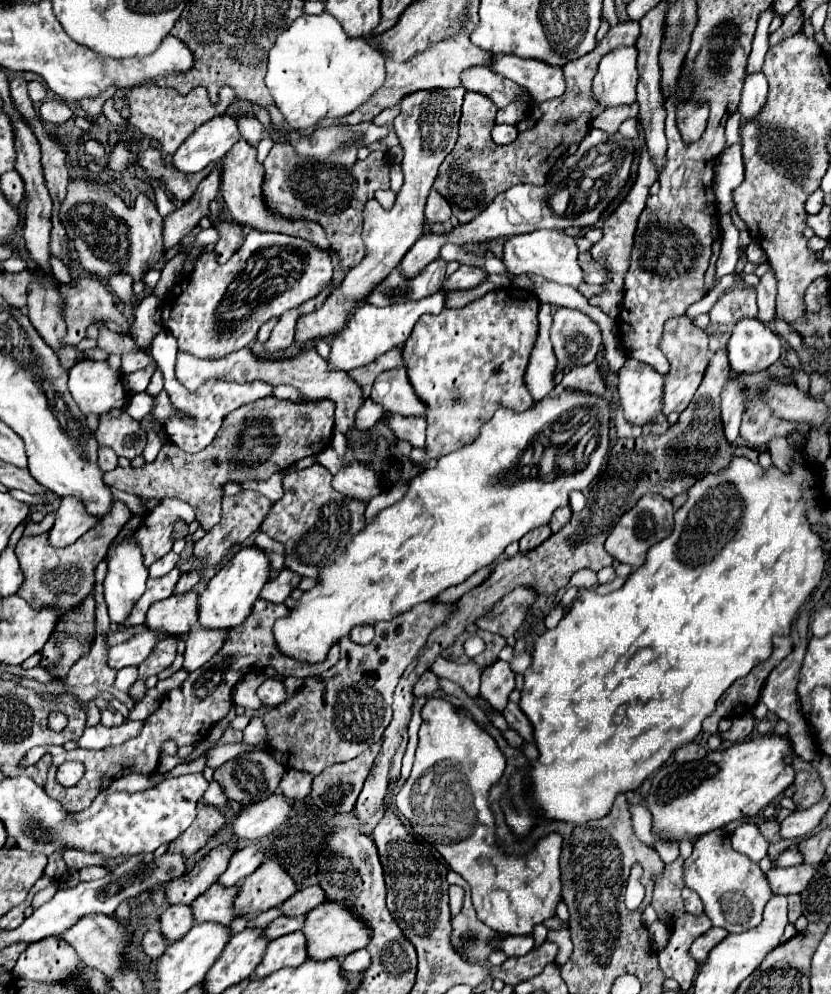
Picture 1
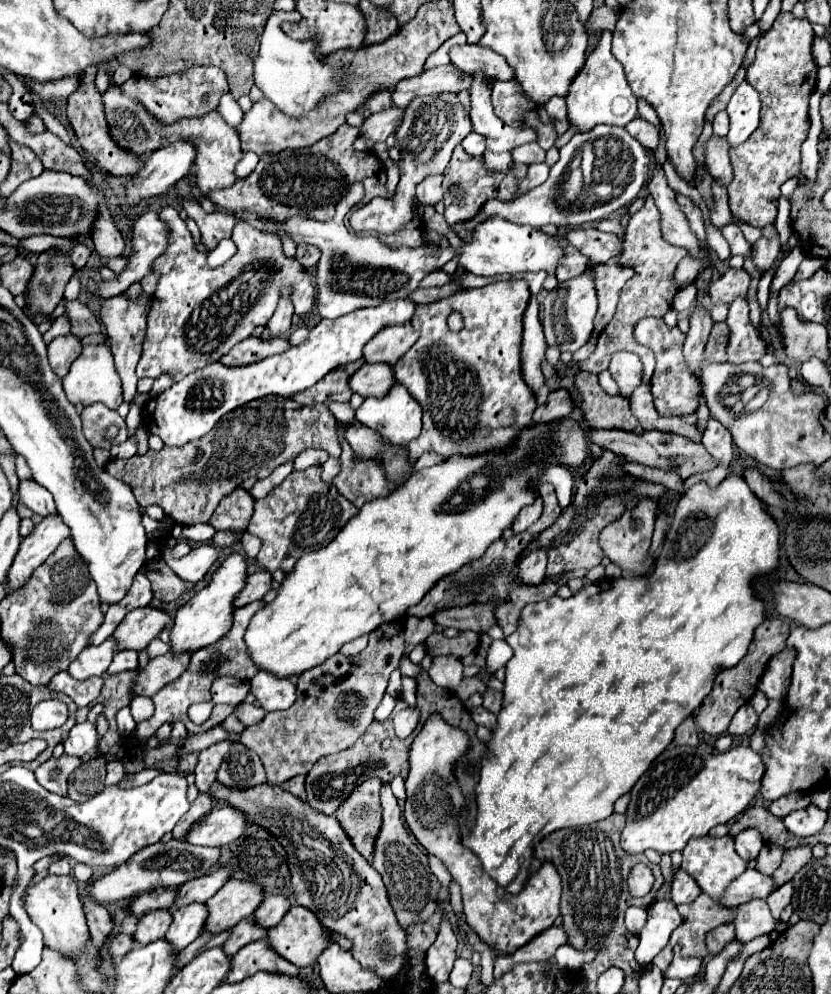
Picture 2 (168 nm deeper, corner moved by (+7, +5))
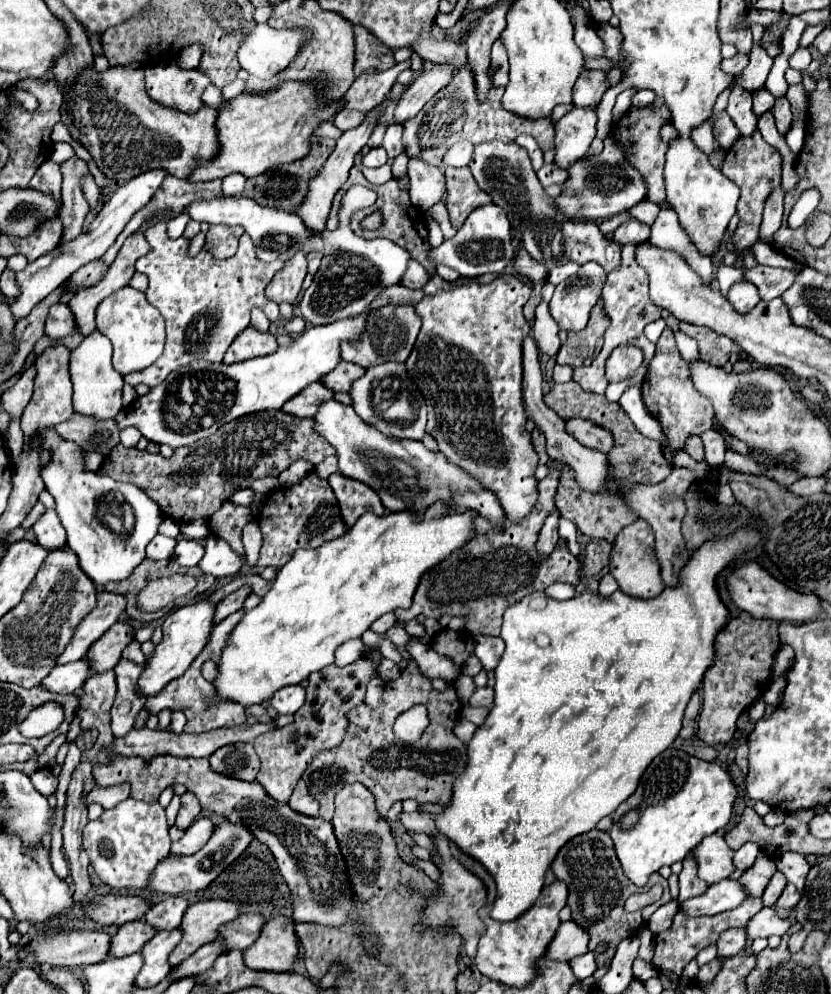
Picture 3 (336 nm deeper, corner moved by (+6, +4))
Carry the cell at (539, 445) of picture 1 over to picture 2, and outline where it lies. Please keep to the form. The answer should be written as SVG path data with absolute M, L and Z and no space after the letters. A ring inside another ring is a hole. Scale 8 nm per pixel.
M559 419L551 425L535 425L527 429L507 453L451 457L441 465L415 471L405 485L393 489L389 497L363 505L327 547L303 553L297 559L293 571L285 573L275 599L249 621L245 631L249 659L259 671L267 671L275 677L301 675L335 655L347 641L405 615L407 607L417 605L439 577L445 577L459 569L459 565L481 557L489 545L501 537L503 529L511 527L519 509L533 503L535 493L531 487L539 483L539 473L547 465L565 465L569 469L581 467L589 453L587 443L585 429L573 419ZM479 477L483 477L485 489L471 487Z

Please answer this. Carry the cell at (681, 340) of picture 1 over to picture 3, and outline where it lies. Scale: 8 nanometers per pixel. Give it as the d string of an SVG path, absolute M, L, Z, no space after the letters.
M664 328L660 340L656 342L656 354L654 354L650 368L646 372L646 378L642 382L642 398L644 398L648 412L660 422L664 434L668 436L672 450L682 448L684 440L690 434L702 434L714 426L712 424L714 422L712 402L692 386L688 364L680 356L680 352L676 348L674 332L670 328Z

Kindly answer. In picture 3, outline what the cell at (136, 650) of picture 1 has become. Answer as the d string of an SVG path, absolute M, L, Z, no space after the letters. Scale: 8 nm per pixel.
M88 658L76 660L76 662L68 662L62 666L56 666L48 678L44 678L42 686L46 686L52 692L60 692L60 694L70 694L70 692L80 692L80 688L84 686L84 682L92 676L92 662L88 662Z

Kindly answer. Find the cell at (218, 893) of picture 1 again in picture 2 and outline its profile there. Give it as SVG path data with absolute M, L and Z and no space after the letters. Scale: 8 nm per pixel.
M187 905L187 909L175 909L173 923L165 935L165 941L171 943L171 953L183 951L189 943L193 943L207 919L205 905Z

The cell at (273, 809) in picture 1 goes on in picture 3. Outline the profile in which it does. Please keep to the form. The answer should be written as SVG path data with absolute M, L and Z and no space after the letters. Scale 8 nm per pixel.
M198 818L184 832L184 836L172 844L170 854L194 854L194 852L198 852L208 842L214 828L216 828L216 824L210 818Z

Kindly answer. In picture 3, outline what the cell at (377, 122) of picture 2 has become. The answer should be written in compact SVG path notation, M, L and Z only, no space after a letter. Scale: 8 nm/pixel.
M438 64L432 72L428 74L420 74L410 86L408 90L402 94L400 102L396 104L394 110L394 122L396 124L404 124L406 120L414 118L422 106L446 84L450 84L452 78L452 70L454 66L450 64Z

